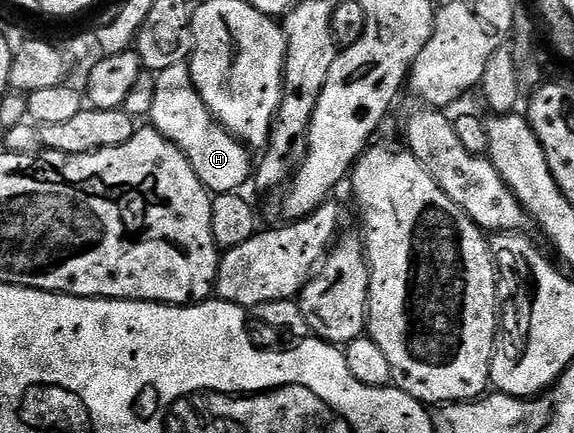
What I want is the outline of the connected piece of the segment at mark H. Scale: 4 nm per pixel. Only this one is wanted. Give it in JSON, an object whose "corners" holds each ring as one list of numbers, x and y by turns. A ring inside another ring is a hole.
{"corners":[[188,63,170,65,170,69,156,75,154,109,150,116,151,126,160,131,179,151,188,158,194,173,209,192,221,195,227,191,239,192,244,182,254,175,253,160,248,160,249,148,236,136,219,125,210,124,208,107,202,101,198,89,192,83,192,73]]}

